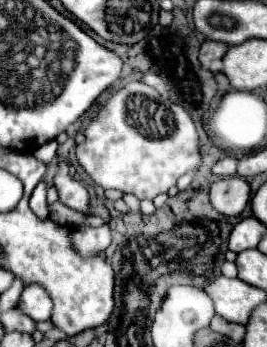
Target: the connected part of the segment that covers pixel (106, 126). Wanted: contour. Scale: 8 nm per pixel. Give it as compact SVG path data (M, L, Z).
M130 82L114 92L98 118L88 122L84 134L86 140L76 146L80 166L98 186L134 194L138 200L152 200L168 192L182 174L198 170L202 164L198 132L190 114L142 82Z

